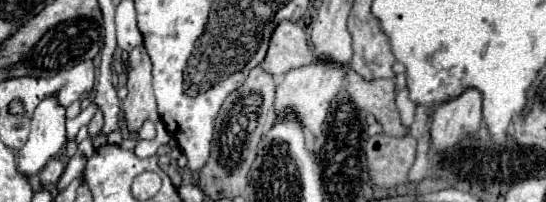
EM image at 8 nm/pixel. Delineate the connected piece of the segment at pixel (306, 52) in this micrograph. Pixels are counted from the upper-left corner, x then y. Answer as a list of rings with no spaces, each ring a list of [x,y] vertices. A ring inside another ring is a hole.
[[[282,21],[270,37],[268,53],[260,67],[274,77],[282,77],[290,69],[302,67],[312,61],[314,55],[306,43],[306,33],[300,29],[298,23]]]

